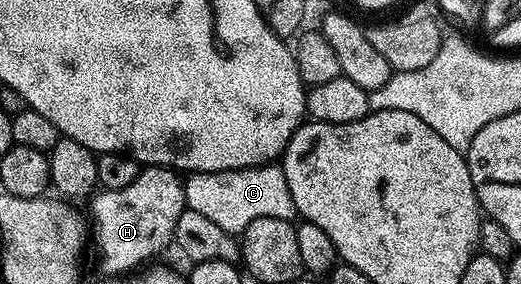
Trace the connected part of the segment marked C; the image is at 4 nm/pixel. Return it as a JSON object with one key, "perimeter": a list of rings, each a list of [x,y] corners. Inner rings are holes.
{"perimeter":[[[277,163],[227,172],[191,172],[185,177],[182,189],[187,208],[206,215],[216,226],[235,234],[241,234],[248,222],[256,222],[256,218],[293,221],[296,216],[288,182]]]}

